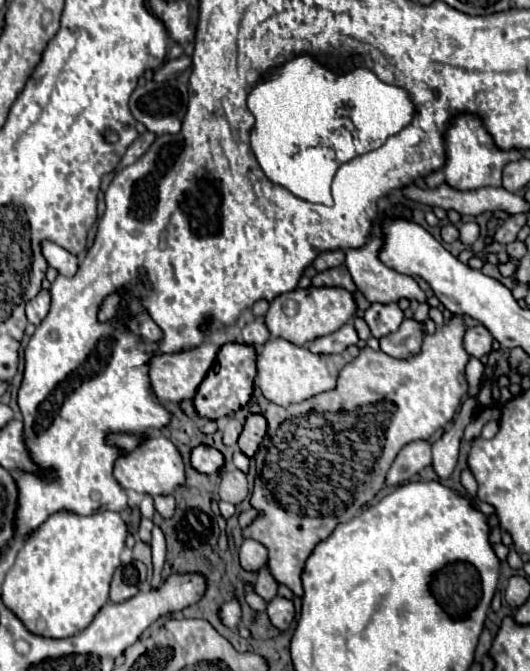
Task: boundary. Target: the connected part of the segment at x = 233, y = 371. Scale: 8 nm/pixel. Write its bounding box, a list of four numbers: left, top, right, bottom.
[195,342,257,420]

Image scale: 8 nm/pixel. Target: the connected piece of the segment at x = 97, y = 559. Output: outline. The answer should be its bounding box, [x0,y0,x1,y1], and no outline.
[1,510,127,638]

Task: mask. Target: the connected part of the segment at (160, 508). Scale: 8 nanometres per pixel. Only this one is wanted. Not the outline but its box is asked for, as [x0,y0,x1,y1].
[155,494,175,518]

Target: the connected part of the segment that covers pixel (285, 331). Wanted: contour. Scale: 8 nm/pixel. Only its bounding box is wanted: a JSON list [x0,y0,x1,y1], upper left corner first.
[265,286,357,346]

